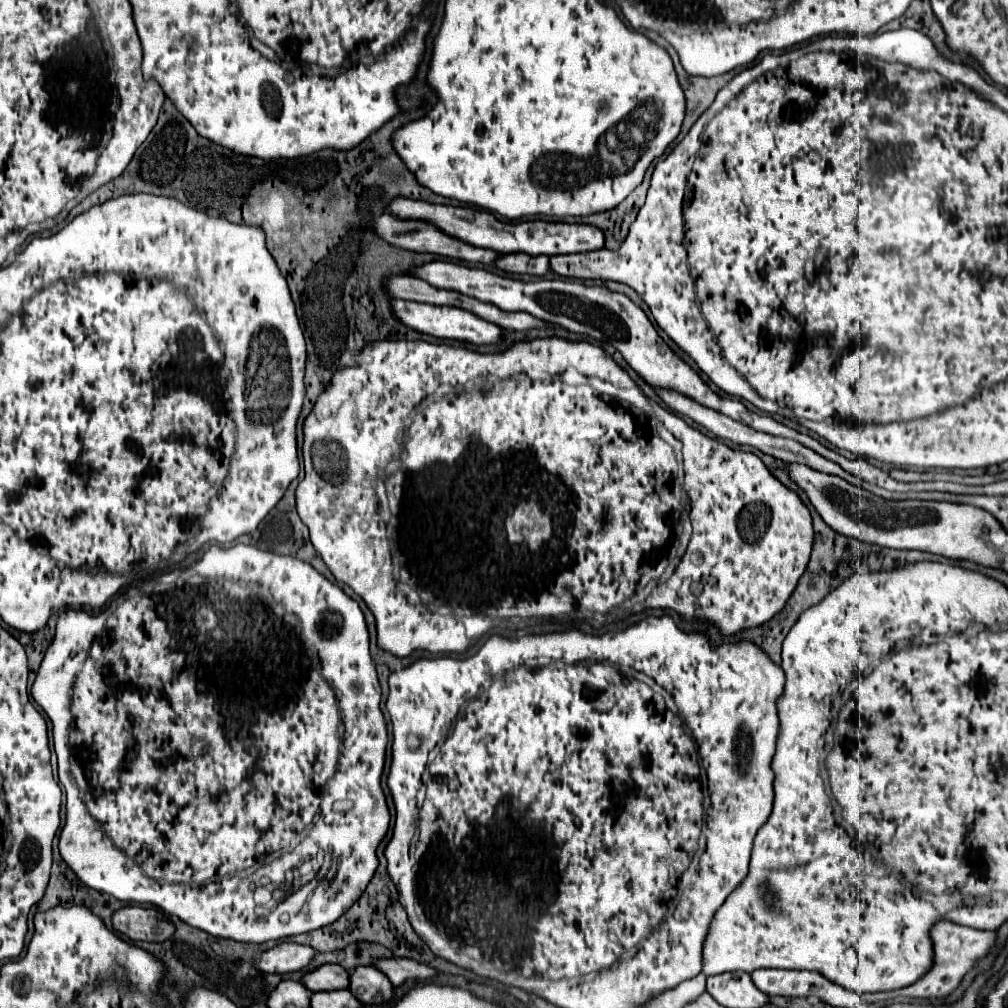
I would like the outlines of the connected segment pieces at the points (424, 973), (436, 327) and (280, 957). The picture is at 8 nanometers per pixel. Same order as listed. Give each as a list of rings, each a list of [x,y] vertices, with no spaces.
[[[382,957],[374,961],[374,967],[382,971],[390,979],[392,985],[402,985],[406,979],[428,979],[436,975],[432,967],[412,961],[412,959],[404,959],[404,957],[388,957],[388,959]]]
[[[392,299],[390,311],[408,329],[414,329],[418,333],[426,333],[432,337],[440,337],[440,339],[456,339],[456,341],[468,341],[474,345],[488,345],[488,343],[496,343],[502,337],[500,327],[464,311],[464,309],[458,309],[458,307],[436,307],[436,305],[426,305],[426,303]]]
[[[282,943],[274,949],[268,949],[260,955],[260,961],[254,963],[254,967],[260,973],[290,973],[306,967],[310,959],[316,955],[316,951],[308,945],[296,945],[296,943]]]

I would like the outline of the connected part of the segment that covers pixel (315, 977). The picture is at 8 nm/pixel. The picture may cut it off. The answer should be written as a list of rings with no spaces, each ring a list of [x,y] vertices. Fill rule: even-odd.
[[[320,965],[302,977],[302,983],[310,991],[334,991],[348,987],[348,971],[340,965]]]

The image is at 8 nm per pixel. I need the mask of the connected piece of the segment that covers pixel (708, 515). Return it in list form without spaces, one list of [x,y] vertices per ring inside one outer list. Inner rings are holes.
[[[652,403],[652,407],[662,425],[684,445],[684,489],[690,495],[690,519],[694,533],[690,547],[682,557],[684,569],[676,567],[676,579],[656,585],[643,606],[645,609],[674,609],[684,621],[712,623],[718,627],[722,637],[760,627],[784,609],[808,567],[814,545],[812,515],[800,495],[782,485],[756,455],[734,451],[728,445],[706,437],[698,429],[686,425],[678,415],[662,409],[658,403]]]

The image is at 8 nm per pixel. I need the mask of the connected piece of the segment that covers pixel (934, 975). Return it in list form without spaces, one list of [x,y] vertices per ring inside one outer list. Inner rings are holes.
[[[940,919],[932,925],[930,929],[930,941],[932,941],[932,967],[912,985],[896,989],[890,993],[890,997],[946,997],[948,993],[952,993],[960,979],[966,975],[966,971],[972,969],[974,961],[978,961],[980,957],[984,957],[988,953],[988,949],[994,943],[996,933],[994,931],[978,931],[972,927],[964,927],[946,919]]]

